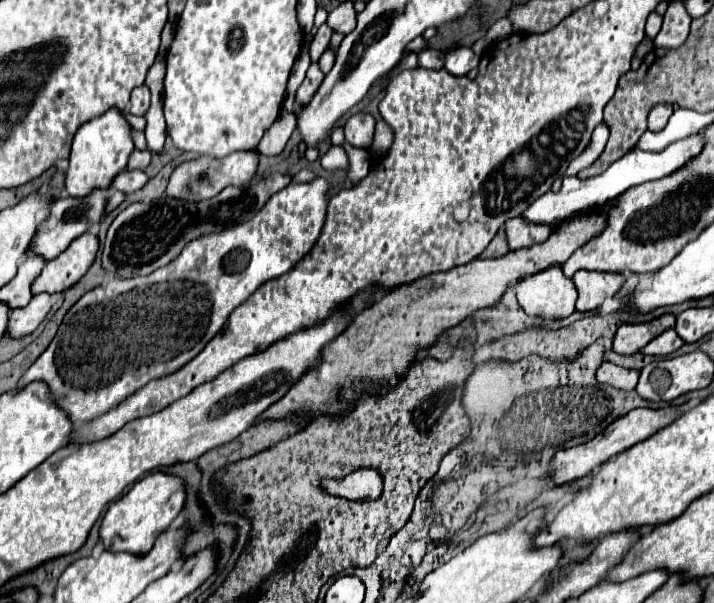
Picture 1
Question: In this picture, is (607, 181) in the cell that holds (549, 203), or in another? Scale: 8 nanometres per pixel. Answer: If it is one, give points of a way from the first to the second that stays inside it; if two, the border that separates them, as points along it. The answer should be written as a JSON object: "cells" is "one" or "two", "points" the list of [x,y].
{"cells":"one","points":[[550,202],[566,198]]}

